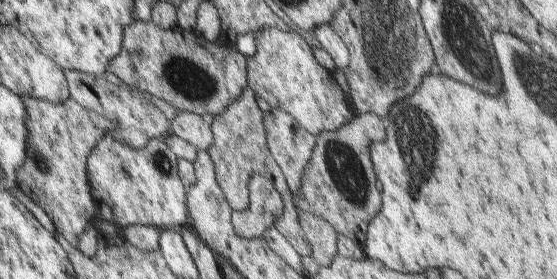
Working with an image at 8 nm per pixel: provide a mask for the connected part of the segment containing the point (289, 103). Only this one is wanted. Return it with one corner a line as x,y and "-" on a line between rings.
263,27
263,31
255,35
255,45
255,57
249,57
250,86
273,109
282,109
294,116
313,135
339,131
353,119
341,85
337,85
329,71
315,61
311,47
301,34

